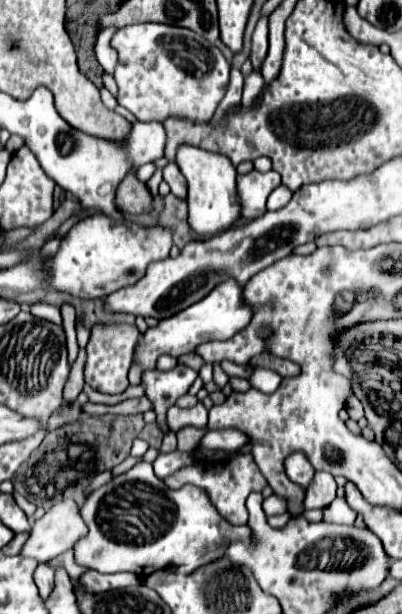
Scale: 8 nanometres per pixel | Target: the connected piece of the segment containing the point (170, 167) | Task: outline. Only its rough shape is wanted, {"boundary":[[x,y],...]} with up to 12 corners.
{"boundary":[[176,162],[162,168],[170,192],[186,198],[186,180]]}

